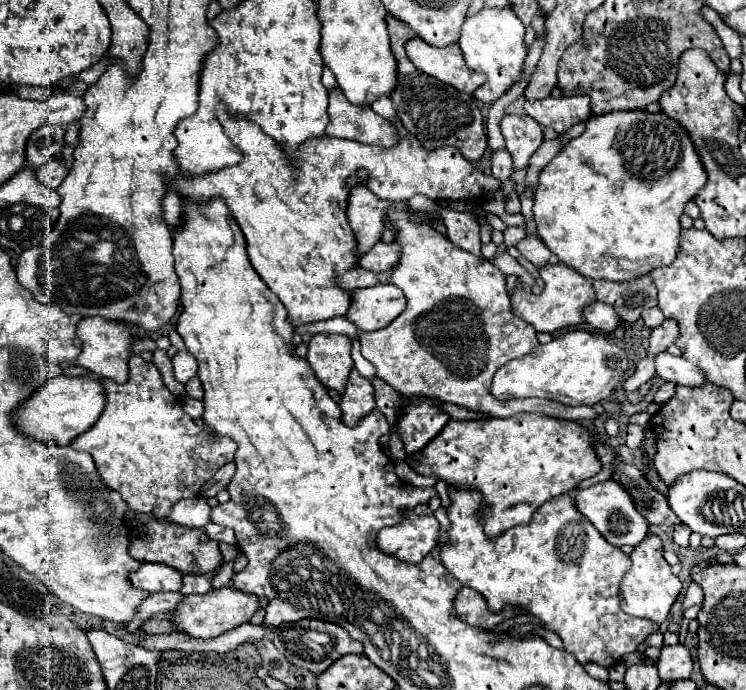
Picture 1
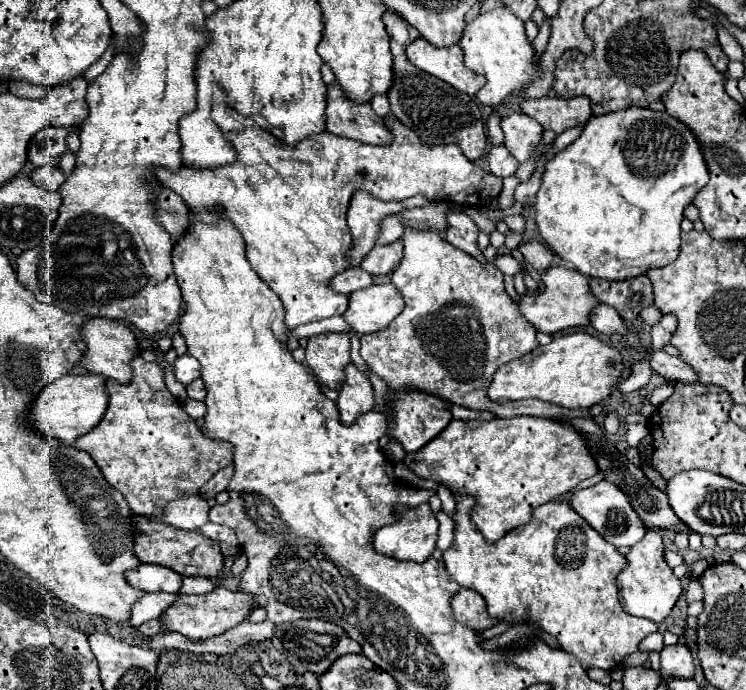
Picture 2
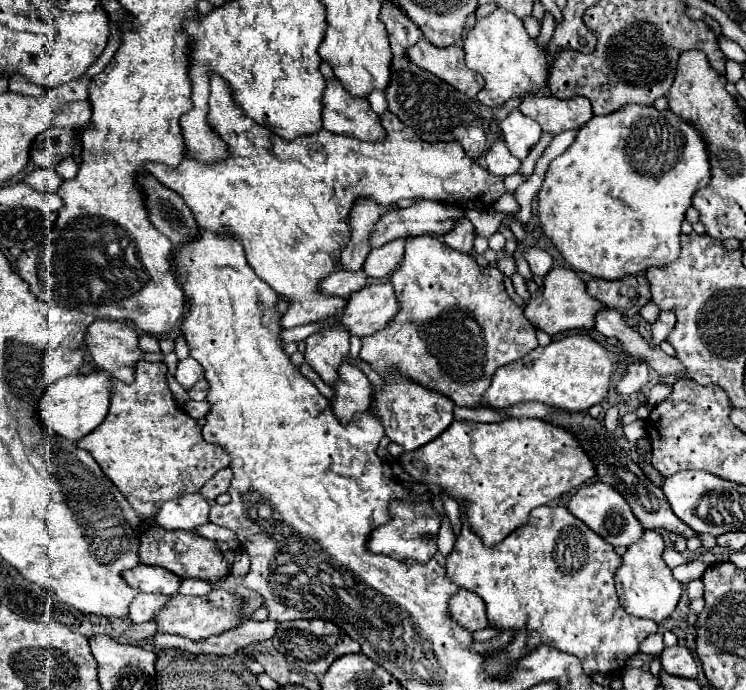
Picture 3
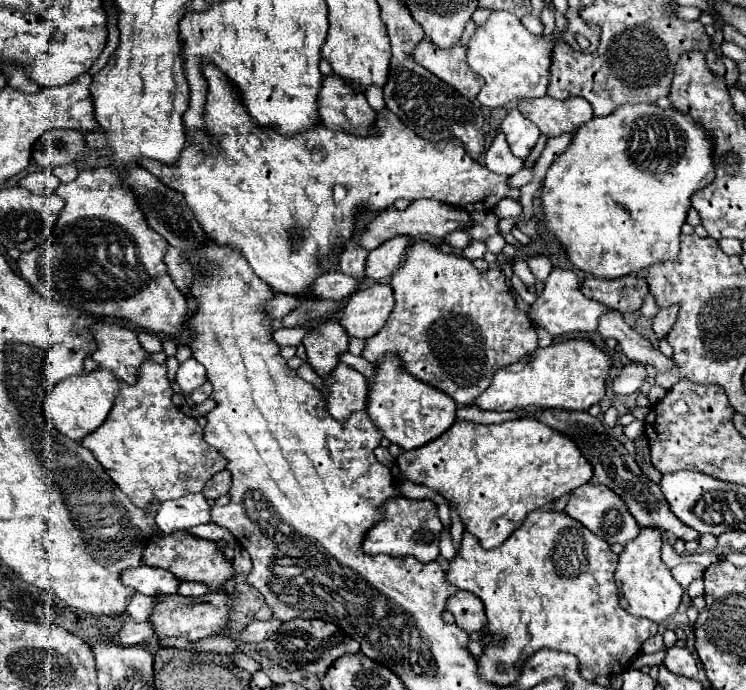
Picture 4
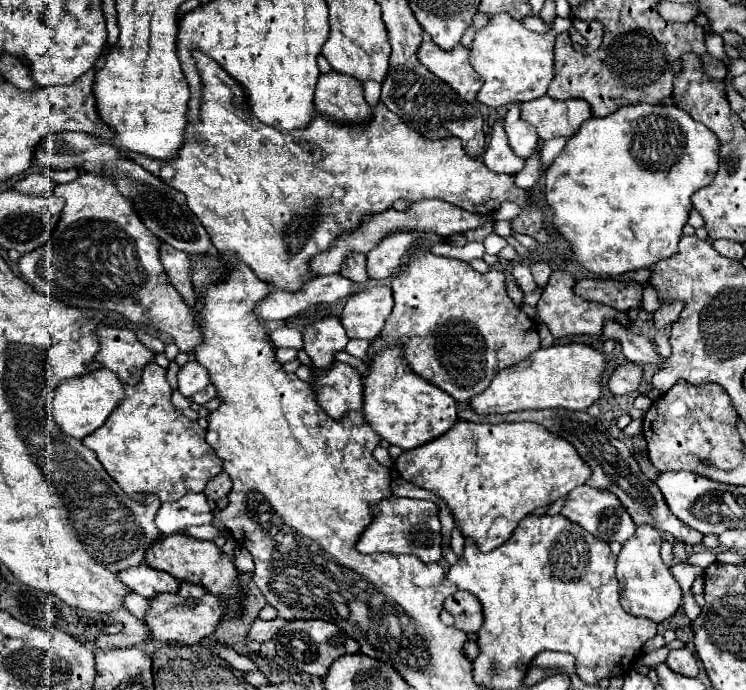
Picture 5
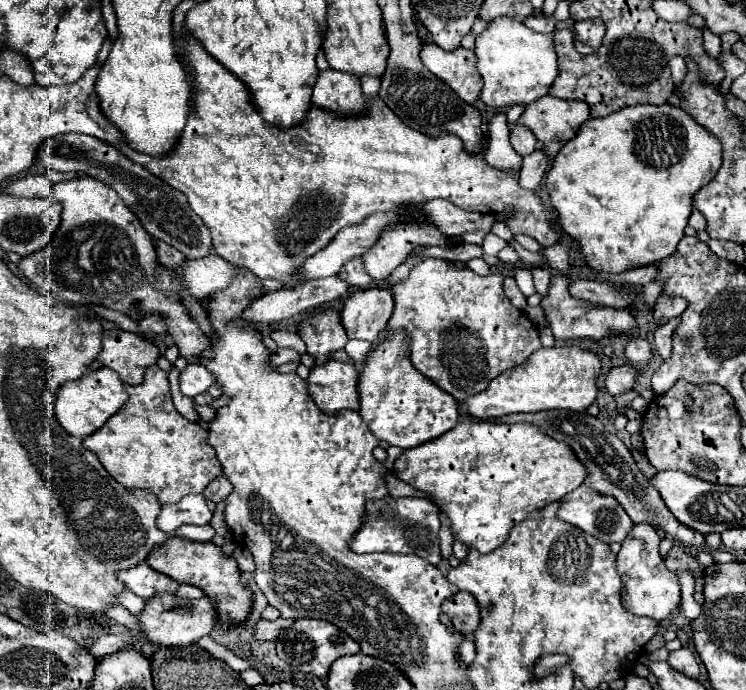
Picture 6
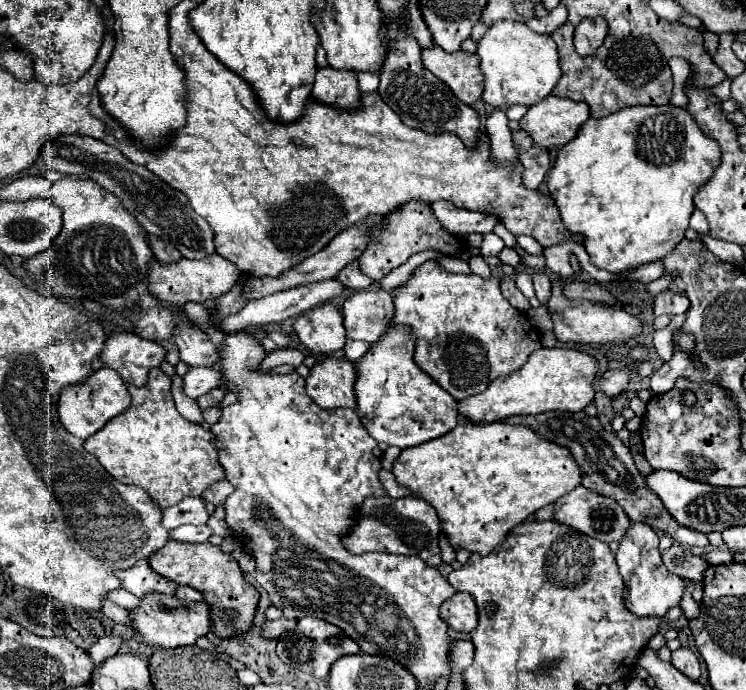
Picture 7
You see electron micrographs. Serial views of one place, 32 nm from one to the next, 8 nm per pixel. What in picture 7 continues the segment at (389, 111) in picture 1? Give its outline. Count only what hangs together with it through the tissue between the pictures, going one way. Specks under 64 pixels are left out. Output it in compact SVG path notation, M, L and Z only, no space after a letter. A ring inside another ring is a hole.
M360 72L356 74L358 78L358 86L360 90L376 90L378 88L378 74L370 74L370 72Z

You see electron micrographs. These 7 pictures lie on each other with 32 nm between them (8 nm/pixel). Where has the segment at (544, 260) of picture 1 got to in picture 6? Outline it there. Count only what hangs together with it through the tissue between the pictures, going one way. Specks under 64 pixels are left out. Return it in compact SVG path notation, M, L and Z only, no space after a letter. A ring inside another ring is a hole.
M534 268L532 270L532 276L534 276L534 286L536 286L536 294L540 298L544 298L548 294L548 286L550 286L550 276L552 272L548 268Z

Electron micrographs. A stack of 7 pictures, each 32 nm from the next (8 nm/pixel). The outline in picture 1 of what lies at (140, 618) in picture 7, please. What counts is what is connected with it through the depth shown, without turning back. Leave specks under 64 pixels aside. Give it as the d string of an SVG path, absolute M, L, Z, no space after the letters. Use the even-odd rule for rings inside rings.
M218 588L210 590L204 596L184 596L180 604L170 612L172 612L172 624L178 632L194 638L214 638L236 628L242 622L248 622L258 608L260 608L258 596L234 588Z

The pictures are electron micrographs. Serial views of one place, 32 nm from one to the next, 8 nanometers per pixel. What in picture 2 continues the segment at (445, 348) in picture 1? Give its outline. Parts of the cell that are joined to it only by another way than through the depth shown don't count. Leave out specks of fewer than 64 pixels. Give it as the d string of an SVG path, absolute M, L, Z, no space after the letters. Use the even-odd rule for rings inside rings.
M408 230L402 236L404 256L398 268L392 272L392 284L404 298L404 310L380 332L360 336L362 348L360 356L366 364L384 378L390 386L402 388L418 388L430 394L436 394L452 404L472 408L472 410L490 410L498 418L514 418L514 416L590 416L588 410L568 410L556 404L540 402L540 400L524 400L512 404L492 404L486 396L486 390L492 382L494 372L512 360L522 358L538 346L536 328L524 320L518 310L518 304L504 290L504 274L494 264L480 264L474 256L454 248L448 244L440 232L418 232Z

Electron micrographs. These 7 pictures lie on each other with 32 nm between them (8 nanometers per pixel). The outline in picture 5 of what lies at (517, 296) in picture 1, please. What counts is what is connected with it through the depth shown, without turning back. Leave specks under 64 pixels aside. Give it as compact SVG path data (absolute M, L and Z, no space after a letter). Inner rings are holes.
M556 270L550 276L550 282L546 290L542 292L542 298L538 302L538 318L542 324L546 324L554 338L568 338L568 336L602 336L604 322L618 322L620 326L630 326L630 318L626 312L616 312L614 308L582 300L572 292L574 276L566 270Z

